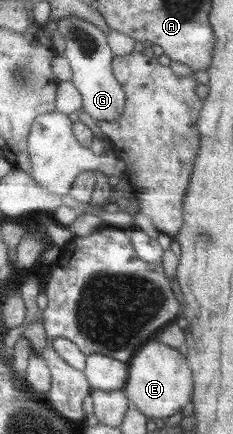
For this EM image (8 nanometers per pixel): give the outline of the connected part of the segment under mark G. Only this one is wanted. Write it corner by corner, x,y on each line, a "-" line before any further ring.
74,17
56,19
56,29
64,37
65,47
61,54
71,67
71,82
81,95
81,110
90,123
116,121
125,104
125,93
111,70
113,53
106,36
95,25

